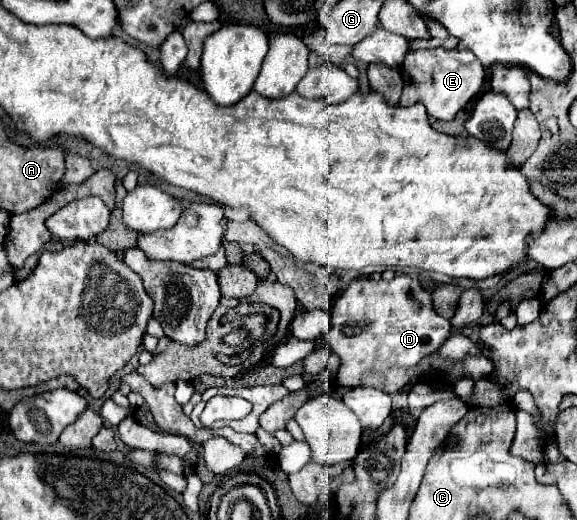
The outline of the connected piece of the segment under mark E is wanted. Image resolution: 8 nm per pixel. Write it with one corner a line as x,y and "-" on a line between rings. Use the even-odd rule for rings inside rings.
417,50
405,56
401,66
403,76
403,94
401,106
423,102
427,114
435,120
453,120
455,114
465,108
465,104
481,90
485,80
483,64
469,50

